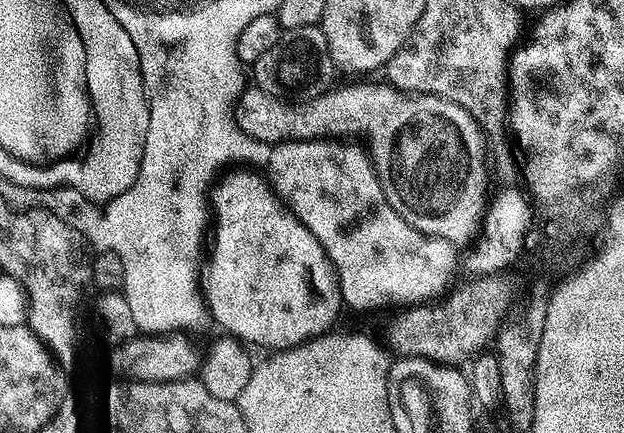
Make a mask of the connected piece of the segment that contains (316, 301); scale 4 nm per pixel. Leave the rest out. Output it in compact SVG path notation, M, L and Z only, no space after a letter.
M253 169L233 170L223 173L212 186L214 247L209 247L208 257L200 266L200 285L209 317L215 318L229 337L251 347L267 346L270 352L292 350L311 338L323 337L344 310L332 260L265 177L253 174L258 173Z

